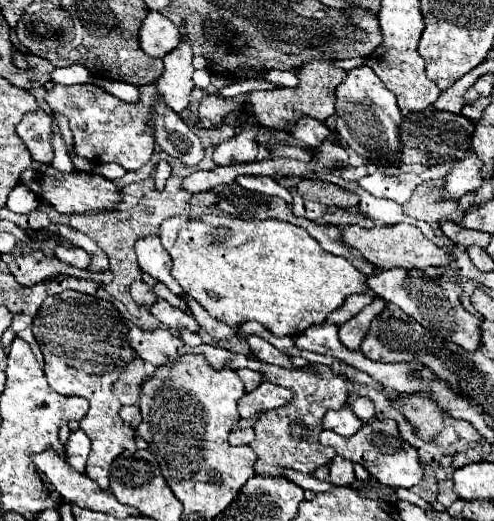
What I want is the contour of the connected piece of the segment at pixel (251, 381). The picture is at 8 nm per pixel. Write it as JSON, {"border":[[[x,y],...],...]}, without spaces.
{"border":[[[239,369],[237,375],[239,375],[241,381],[245,383],[245,389],[247,389],[247,391],[257,389],[257,387],[261,385],[261,381],[263,381],[263,375],[261,375],[259,371],[253,371],[253,369]]]}

